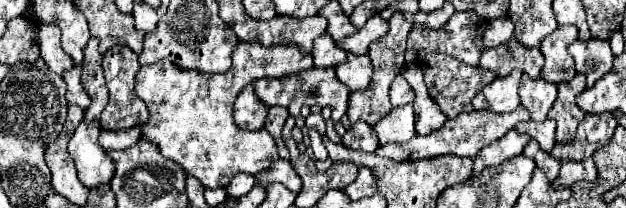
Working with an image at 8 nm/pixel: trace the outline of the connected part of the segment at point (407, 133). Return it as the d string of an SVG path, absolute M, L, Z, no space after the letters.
M412 105L394 107L380 123L374 125L374 131L380 139L380 145L386 145L390 141L408 141L416 135L414 131L414 109Z

